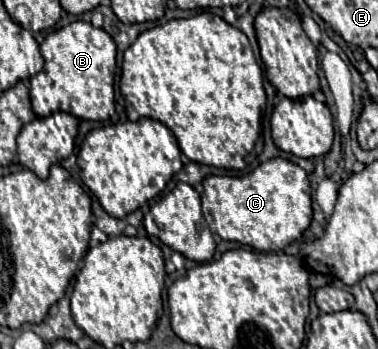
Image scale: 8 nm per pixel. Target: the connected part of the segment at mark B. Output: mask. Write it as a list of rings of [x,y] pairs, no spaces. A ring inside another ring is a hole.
[[[77,20],[51,32],[39,46],[45,66],[31,78],[31,104],[39,118],[53,112],[69,112],[83,120],[107,120],[115,112],[113,76],[115,42],[103,30]]]

